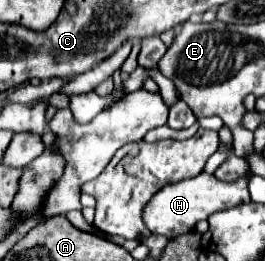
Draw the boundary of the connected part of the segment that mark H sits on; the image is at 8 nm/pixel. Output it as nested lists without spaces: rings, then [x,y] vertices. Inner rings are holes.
[[[199,173],[197,177],[191,177],[191,179],[173,183],[173,185],[165,185],[165,189],[161,189],[161,193],[155,193],[153,201],[145,205],[143,221],[151,233],[159,233],[169,239],[189,233],[193,231],[197,221],[207,219],[211,213],[249,203],[247,181],[249,179],[237,179],[233,183],[223,183],[223,181],[217,181],[213,175]]]

